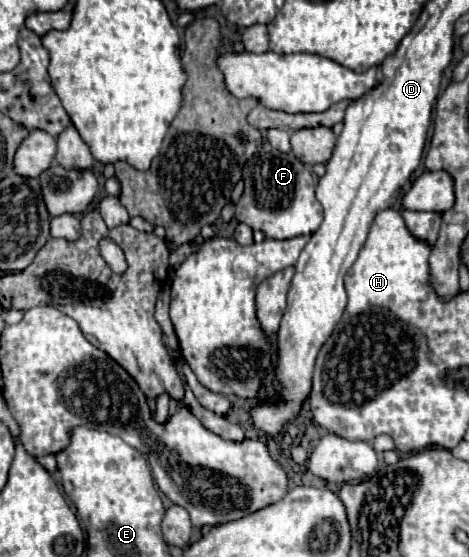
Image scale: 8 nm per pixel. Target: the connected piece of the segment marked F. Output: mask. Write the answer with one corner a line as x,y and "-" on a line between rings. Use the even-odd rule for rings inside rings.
267,150
257,154
247,172
243,174
245,192
237,202
237,220
261,230
267,238
287,240
295,236
313,234
323,220
323,208
315,198
315,178
311,170
297,160
291,152
283,154
279,150

